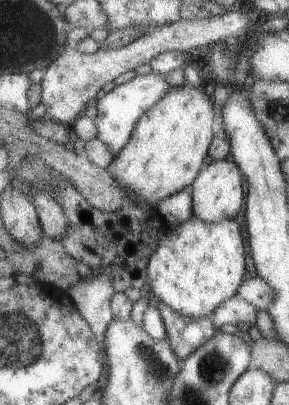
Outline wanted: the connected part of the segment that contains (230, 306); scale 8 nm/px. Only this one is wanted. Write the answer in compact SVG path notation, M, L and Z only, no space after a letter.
M239 293L226 300L214 312L214 323L218 328L223 325L251 324L257 326L260 310L252 302L245 300Z

